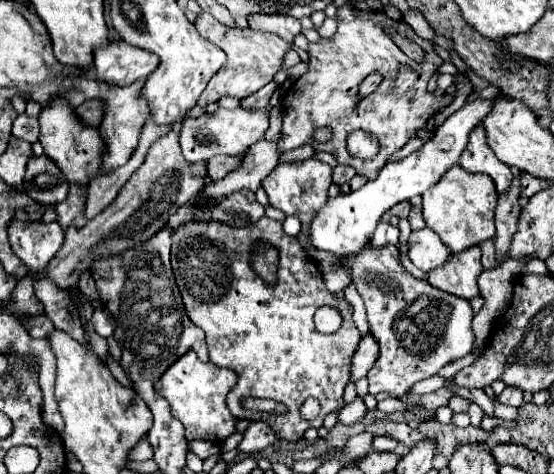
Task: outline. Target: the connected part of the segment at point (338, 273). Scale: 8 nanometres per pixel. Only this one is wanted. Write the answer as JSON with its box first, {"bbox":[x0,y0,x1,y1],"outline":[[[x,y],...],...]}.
{"bbox":[323,265,351,293],"outline":[[[335,265],[331,271],[323,273],[323,279],[325,279],[325,285],[327,285],[327,289],[331,293],[339,293],[339,291],[343,291],[349,285],[351,273],[343,265]]]}

